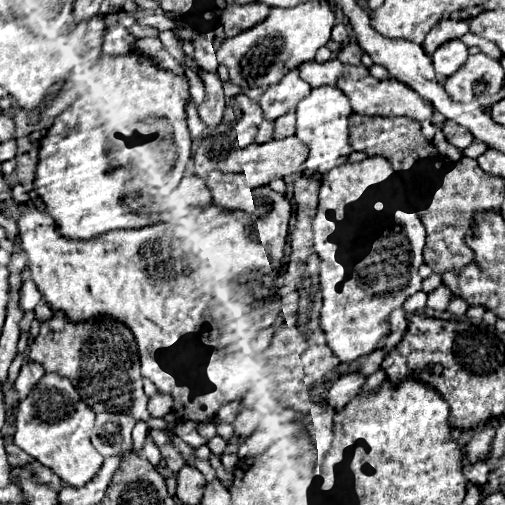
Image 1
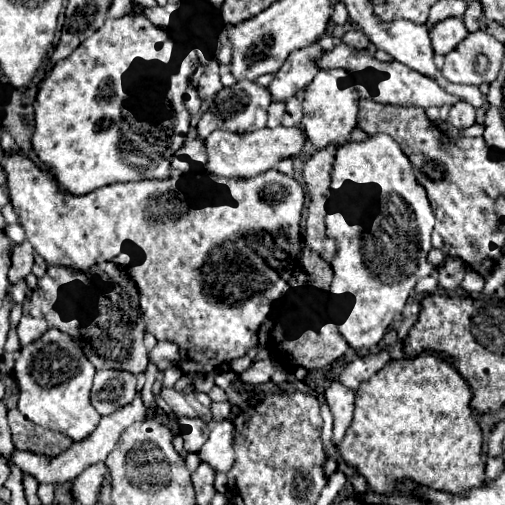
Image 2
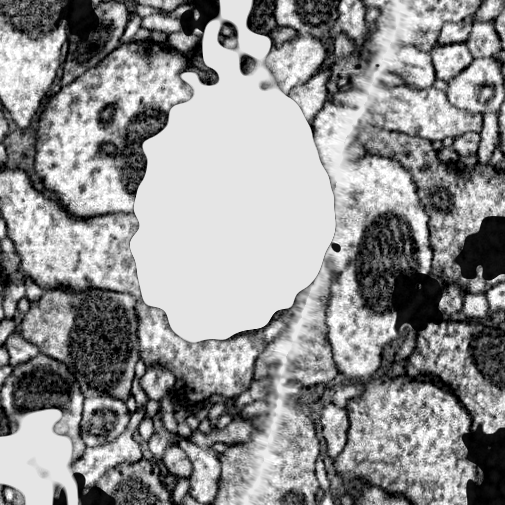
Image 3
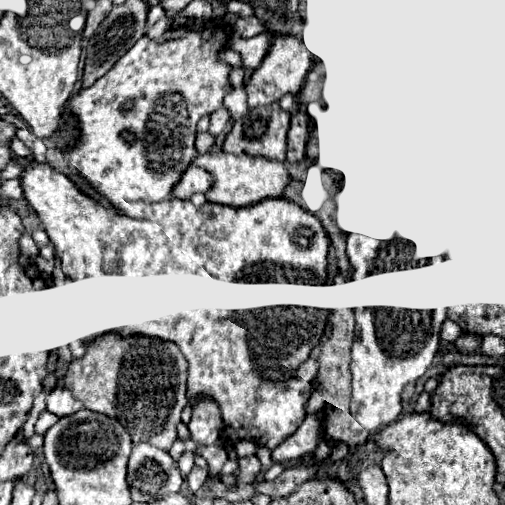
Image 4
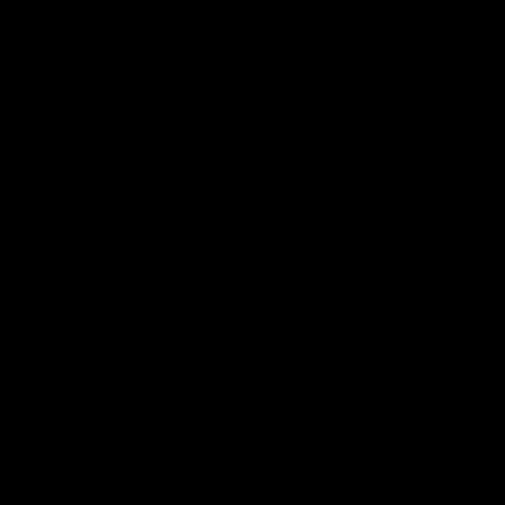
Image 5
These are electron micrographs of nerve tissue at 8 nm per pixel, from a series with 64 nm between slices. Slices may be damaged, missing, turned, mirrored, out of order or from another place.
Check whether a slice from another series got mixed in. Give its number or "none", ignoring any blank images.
none

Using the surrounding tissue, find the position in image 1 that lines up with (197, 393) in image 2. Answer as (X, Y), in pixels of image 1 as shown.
(195, 438)

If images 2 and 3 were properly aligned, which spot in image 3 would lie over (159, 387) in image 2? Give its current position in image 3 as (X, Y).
(148, 421)

